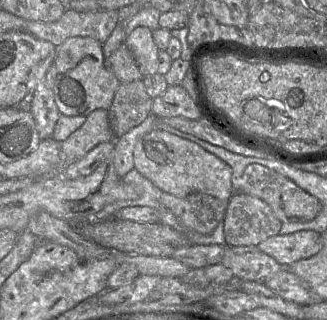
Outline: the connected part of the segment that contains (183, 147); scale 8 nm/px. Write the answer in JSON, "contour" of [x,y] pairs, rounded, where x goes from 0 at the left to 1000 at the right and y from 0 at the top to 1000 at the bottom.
{"contour":[[[495,403],[446,416],[413,453],[410,525],[498,600],[541,616],[624,603],[679,625],[713,609],[709,528],[612,453]]]}

